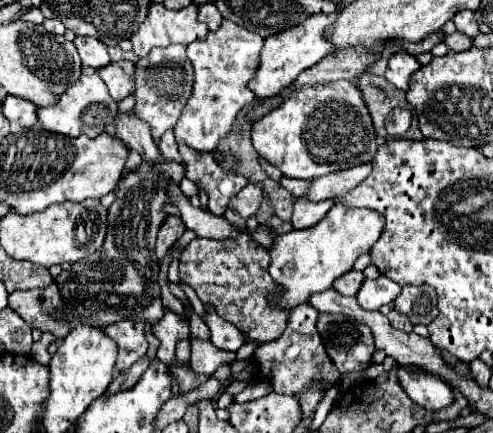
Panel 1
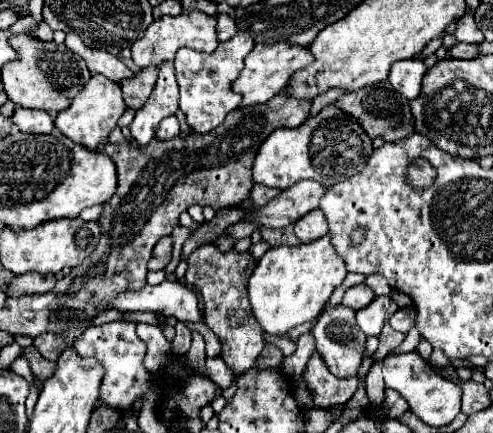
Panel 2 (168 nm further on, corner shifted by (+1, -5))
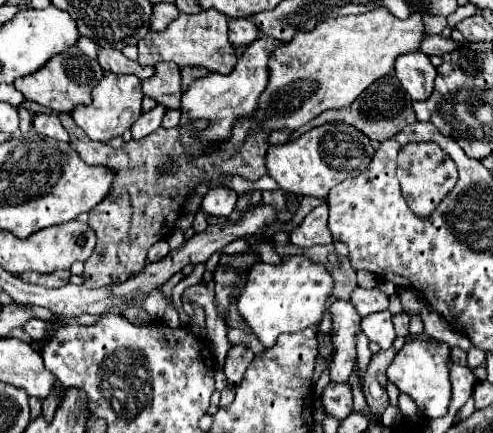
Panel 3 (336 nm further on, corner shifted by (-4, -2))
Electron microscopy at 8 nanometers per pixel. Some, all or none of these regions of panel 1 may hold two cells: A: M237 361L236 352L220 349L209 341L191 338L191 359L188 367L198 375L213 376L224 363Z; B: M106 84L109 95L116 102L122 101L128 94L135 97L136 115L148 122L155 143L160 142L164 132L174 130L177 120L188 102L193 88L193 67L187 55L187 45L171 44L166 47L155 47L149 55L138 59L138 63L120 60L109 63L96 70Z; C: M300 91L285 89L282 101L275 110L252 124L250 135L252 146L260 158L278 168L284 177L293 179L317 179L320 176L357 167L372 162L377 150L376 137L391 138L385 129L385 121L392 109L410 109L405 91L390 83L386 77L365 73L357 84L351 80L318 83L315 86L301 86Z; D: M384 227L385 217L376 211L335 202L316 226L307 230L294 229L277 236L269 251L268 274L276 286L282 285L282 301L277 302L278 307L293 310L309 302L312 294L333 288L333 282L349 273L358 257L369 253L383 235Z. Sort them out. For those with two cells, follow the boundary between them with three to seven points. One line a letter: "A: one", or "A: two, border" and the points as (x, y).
A: one
B: two, border (135, 64), (133, 79), (133, 93)
C: two, border (357, 83), (368, 109), (377, 135)
D: one

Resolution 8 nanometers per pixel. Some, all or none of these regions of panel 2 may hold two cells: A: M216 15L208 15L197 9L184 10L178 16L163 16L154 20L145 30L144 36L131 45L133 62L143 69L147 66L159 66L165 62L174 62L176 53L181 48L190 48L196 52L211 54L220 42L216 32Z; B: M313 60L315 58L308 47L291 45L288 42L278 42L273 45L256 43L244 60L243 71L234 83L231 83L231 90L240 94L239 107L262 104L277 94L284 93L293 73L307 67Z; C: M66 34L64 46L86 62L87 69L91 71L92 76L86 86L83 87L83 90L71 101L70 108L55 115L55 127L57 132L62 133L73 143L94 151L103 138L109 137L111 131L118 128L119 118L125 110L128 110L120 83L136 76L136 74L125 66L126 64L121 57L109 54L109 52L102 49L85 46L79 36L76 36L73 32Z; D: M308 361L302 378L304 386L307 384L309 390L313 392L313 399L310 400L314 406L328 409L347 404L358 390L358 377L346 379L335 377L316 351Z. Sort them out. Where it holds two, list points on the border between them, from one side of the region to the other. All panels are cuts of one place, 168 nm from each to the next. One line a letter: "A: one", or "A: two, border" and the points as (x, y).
A: one
B: one
C: two, border (91, 74), (100, 73), (119, 83)
D: one

